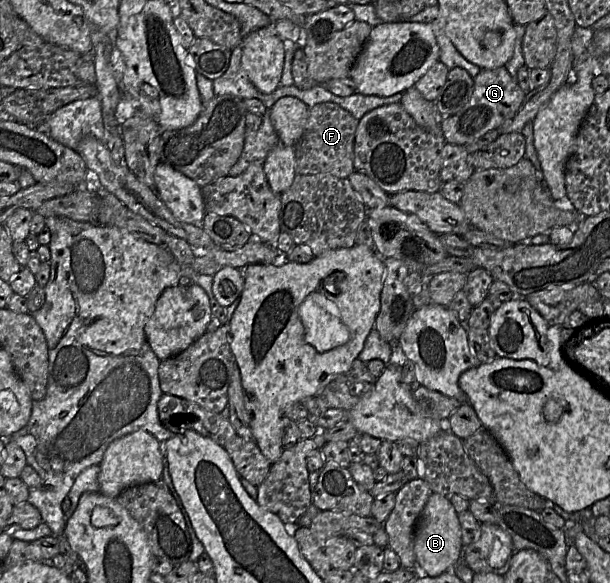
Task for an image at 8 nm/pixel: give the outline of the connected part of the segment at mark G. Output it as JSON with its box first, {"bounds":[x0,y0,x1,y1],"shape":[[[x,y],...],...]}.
{"bounds":[442,66,526,146],"shape":[[[505,66],[495,69],[481,69],[474,78],[474,90],[469,102],[456,113],[443,116],[442,135],[446,143],[466,146],[487,132],[498,129],[514,116],[522,105],[526,93],[520,88],[516,77],[512,77]]]}

